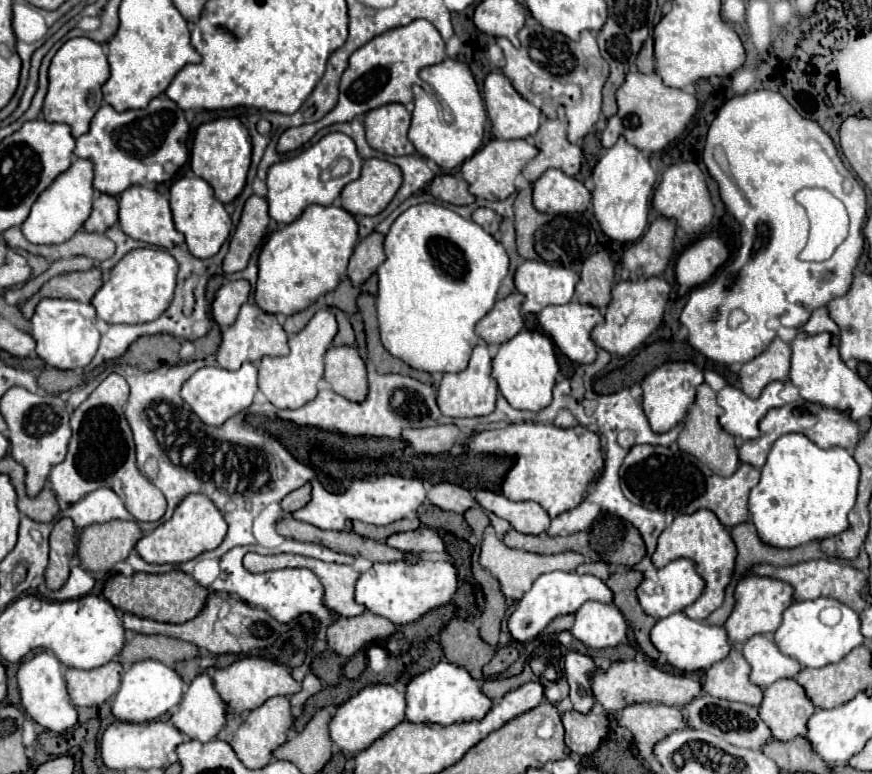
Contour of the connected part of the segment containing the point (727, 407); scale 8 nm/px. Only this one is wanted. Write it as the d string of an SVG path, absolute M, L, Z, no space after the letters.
M769 382L759 398L749 398L741 388L725 386L717 392L717 404L723 410L719 416L721 426L741 440L759 438L759 422L767 410L785 404L779 396L781 390L783 382Z

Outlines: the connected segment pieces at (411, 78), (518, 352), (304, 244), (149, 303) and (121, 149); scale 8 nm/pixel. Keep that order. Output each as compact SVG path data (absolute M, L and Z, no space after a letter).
M413 20L407 26L399 26L375 36L373 40L369 40L365 46L361 46L351 54L349 68L343 72L343 78L341 78L337 106L319 122L285 130L277 142L277 152L279 154L293 152L301 148L305 142L309 142L317 130L337 122L351 122L353 118L363 116L369 110L379 108L383 104L391 104L391 102L409 104L413 100L411 86L419 80L417 76L419 70L425 66L437 64L443 58L445 58L445 42L441 34L435 30L435 26L427 20Z
M519 332L515 338L503 342L493 358L493 378L499 384L499 392L517 410L539 412L551 404L551 390L559 372L555 348L549 336L541 332Z
M311 204L295 222L287 224L281 230L275 230L259 254L259 280L257 280L257 290L255 290L257 306L271 314L281 312L289 316L289 314L305 310L309 304L315 302L317 296L323 296L335 290L335 286L339 284L339 278L347 270L349 256L353 254L353 248L359 240L357 230L359 228L357 228L355 216L343 210L341 206L333 206L333 204L331 206Z
M137 248L127 252L109 272L109 280L93 296L97 316L109 324L145 324L159 318L173 300L177 260L157 248Z
M165 94L153 98L147 108L115 112L103 104L91 122L91 130L77 138L73 154L93 162L93 188L119 196L129 186L147 186L171 180L187 162L189 122L183 110Z

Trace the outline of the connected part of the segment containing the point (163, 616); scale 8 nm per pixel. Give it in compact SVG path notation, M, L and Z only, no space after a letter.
M173 570L167 574L143 574L143 572L133 574L133 576L115 574L107 580L107 584L103 588L103 596L115 608L137 614L141 618L183 624L183 622L195 618L203 610L203 606L209 598L209 590L203 588L201 584L197 584L193 580L193 576L189 576L181 570Z

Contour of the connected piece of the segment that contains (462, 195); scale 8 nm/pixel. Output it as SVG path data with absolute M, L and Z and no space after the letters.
M441 174L435 176L431 182L431 196L449 204L473 204L475 196L469 194L467 182L461 176Z

